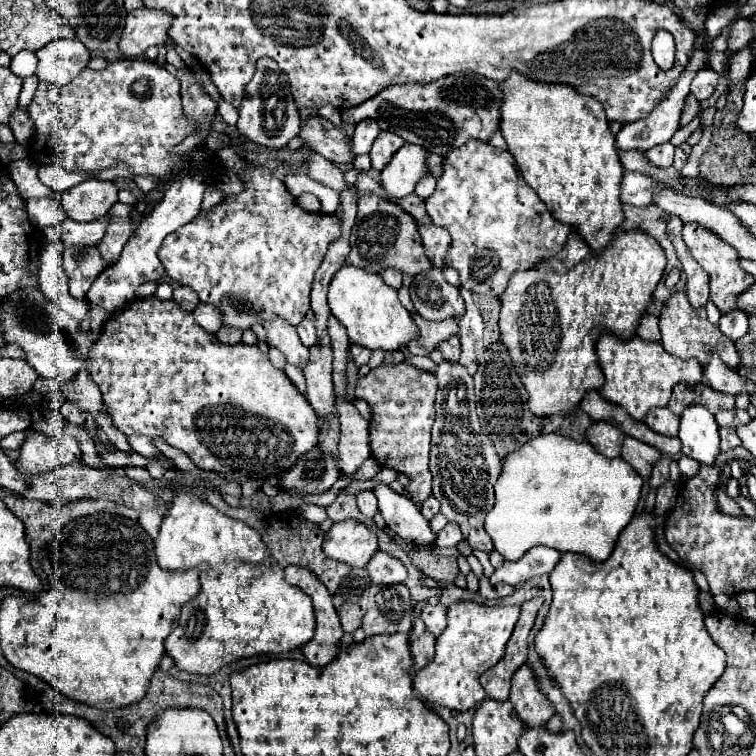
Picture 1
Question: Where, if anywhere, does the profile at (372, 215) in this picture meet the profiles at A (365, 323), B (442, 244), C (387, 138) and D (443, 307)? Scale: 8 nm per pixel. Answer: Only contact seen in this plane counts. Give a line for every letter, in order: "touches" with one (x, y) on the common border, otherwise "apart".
A: touches (363, 269)
B: touches (423, 247)
C: apart
D: touches (422, 271)

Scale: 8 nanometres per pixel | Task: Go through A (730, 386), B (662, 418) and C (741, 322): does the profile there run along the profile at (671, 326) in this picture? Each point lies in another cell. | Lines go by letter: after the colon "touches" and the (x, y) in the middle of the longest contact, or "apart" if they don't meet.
A: touches (721, 360)
B: apart
C: touches (724, 334)

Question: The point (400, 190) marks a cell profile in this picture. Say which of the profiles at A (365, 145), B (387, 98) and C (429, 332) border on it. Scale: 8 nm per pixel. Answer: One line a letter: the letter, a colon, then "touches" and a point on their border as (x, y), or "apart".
A: apart
B: touches (420, 145)
C: apart

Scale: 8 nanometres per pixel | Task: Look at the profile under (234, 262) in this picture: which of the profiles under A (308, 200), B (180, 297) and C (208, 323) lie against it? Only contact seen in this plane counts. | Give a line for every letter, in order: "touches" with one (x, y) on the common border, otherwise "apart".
A: touches (305, 209)
B: touches (190, 289)
C: touches (216, 309)

